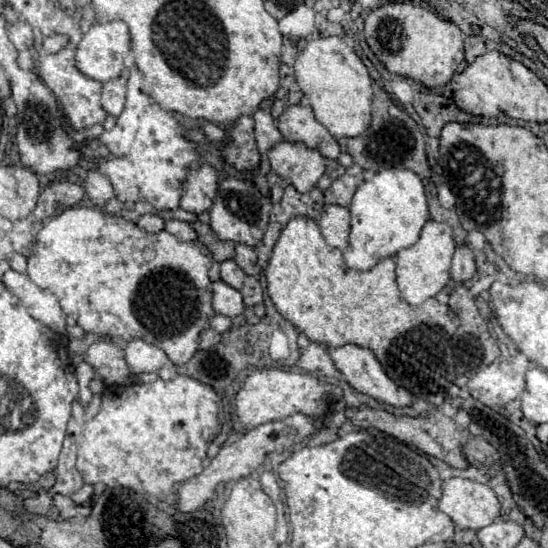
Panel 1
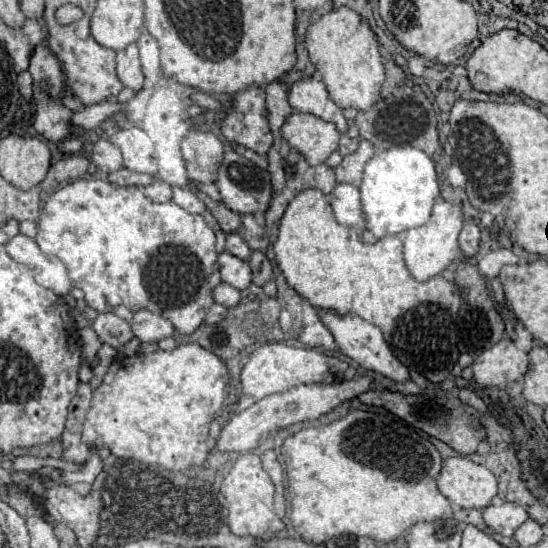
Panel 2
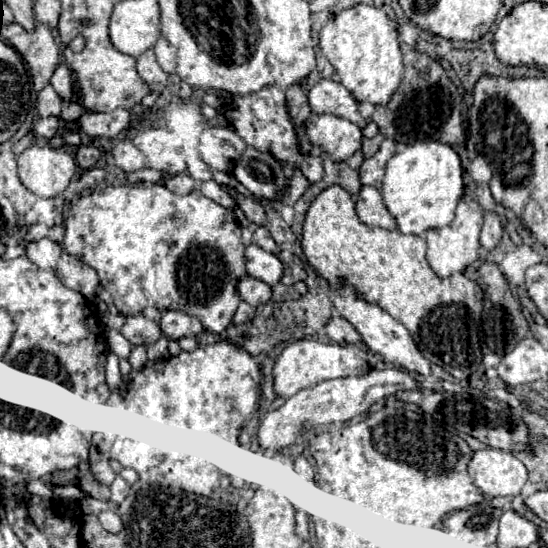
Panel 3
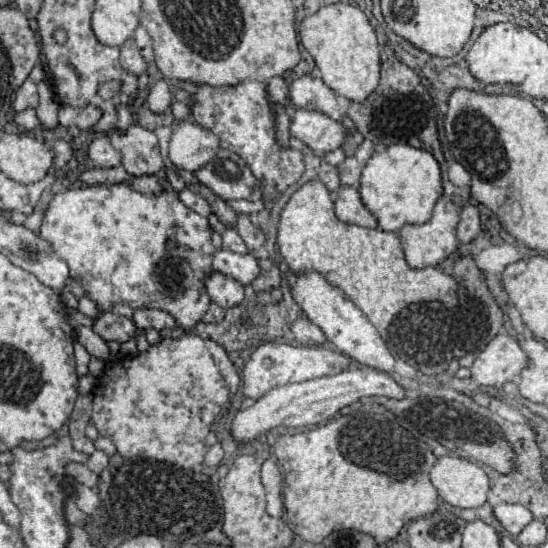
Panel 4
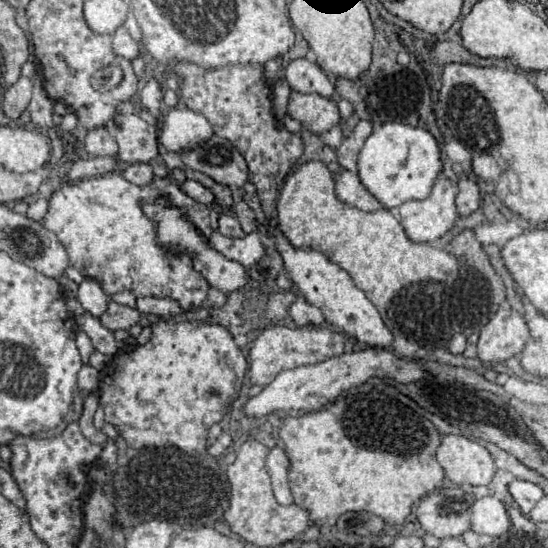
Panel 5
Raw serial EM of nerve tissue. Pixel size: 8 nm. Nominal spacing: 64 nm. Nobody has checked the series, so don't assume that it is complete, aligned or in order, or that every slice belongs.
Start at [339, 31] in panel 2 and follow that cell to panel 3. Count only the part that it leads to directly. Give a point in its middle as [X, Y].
[358, 40]

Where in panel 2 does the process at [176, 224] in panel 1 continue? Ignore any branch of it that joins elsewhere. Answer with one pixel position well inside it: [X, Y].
[184, 198]

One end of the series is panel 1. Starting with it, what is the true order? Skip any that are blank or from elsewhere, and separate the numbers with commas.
1, 2, 3, 4, 5

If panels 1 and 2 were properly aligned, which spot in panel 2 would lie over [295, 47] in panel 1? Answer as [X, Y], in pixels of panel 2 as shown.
[309, 23]

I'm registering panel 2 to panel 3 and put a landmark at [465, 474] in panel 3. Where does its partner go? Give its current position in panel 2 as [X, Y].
[431, 482]

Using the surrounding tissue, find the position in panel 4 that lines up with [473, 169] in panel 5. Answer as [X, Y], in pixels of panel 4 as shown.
[475, 191]

